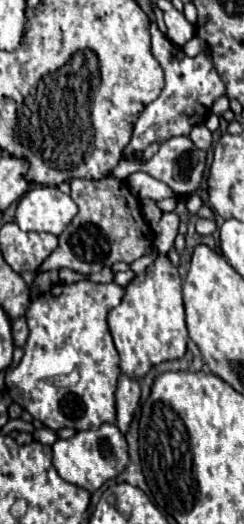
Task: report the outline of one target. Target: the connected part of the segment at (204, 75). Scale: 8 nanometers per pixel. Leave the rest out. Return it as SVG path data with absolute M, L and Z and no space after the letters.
M150 21L150 47L152 47L154 59L164 69L166 85L164 85L160 97L156 101L148 103L144 107L144 111L140 113L138 121L134 123L132 139L126 145L126 149L122 151L122 159L128 159L128 161L132 161L136 153L144 151L152 143L164 143L164 139L170 139L174 135L188 135L192 131L192 127L206 121L206 117L212 109L212 103L218 97L222 97L226 91L222 79L218 77L218 73L214 69L210 49L202 49L196 57L188 57L182 47L174 45L172 41L168 41L162 35L156 21Z

